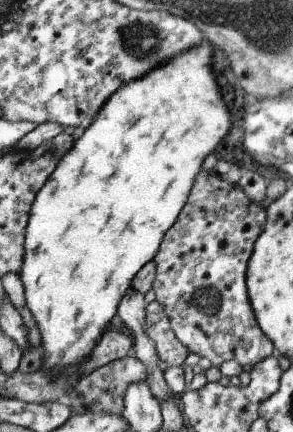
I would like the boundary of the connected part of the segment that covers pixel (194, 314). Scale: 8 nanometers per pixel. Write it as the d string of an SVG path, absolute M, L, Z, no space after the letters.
M202 169L196 176L187 204L175 224L165 233L153 260L156 275L152 288L156 300L170 318L171 328L188 352L194 352L200 358L209 358L215 366L220 367L225 360L233 358L241 366L253 366L275 353L274 344L265 336L255 318L246 285L248 262L266 220L266 209L261 207L261 202L252 201L238 184L221 179L214 170Z

